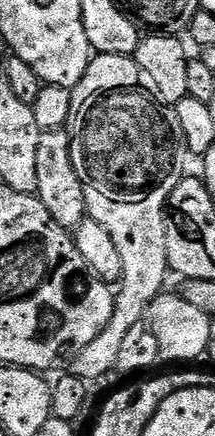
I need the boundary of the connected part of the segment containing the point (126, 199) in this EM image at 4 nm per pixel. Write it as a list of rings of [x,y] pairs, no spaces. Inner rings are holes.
[[[99,53],[91,56],[88,71],[84,71],[77,87],[77,92],[82,93],[82,102],[79,105],[77,102],[77,116],[73,118],[74,129],[70,133],[72,163],[84,187],[87,214],[100,222],[108,235],[112,235],[112,243],[116,243],[116,251],[120,251],[122,264],[122,280],[116,289],[114,314],[108,327],[104,327],[104,331],[100,331],[100,335],[96,335],[88,347],[73,354],[69,362],[69,376],[78,377],[87,383],[93,383],[105,373],[115,372],[120,359],[120,346],[128,336],[128,331],[140,324],[147,316],[150,304],[163,292],[162,284],[168,274],[166,210],[170,203],[170,192],[188,173],[186,157],[191,156],[191,151],[180,127],[178,110],[163,103],[153,92],[150,94],[138,89],[138,77],[140,81],[142,76],[143,71],[134,57]]]

